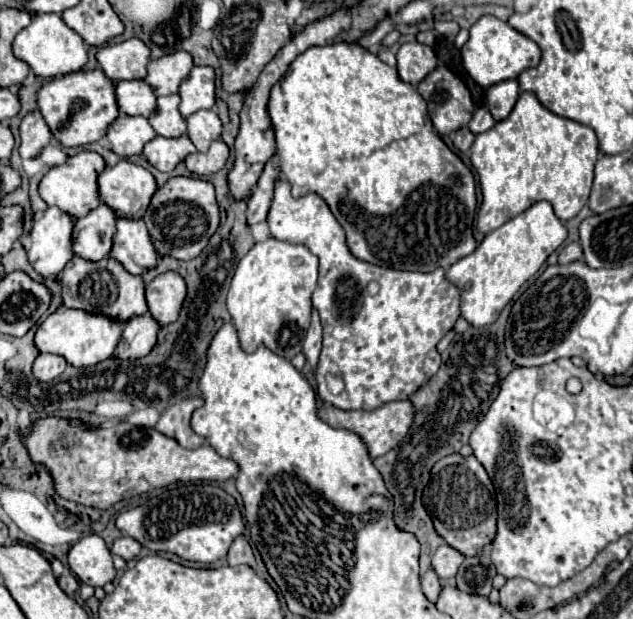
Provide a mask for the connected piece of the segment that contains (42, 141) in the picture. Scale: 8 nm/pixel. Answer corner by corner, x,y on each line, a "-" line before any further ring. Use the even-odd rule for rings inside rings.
39,109
27,113
21,121
21,147
19,153
23,159
37,157
41,149
51,141
51,129

